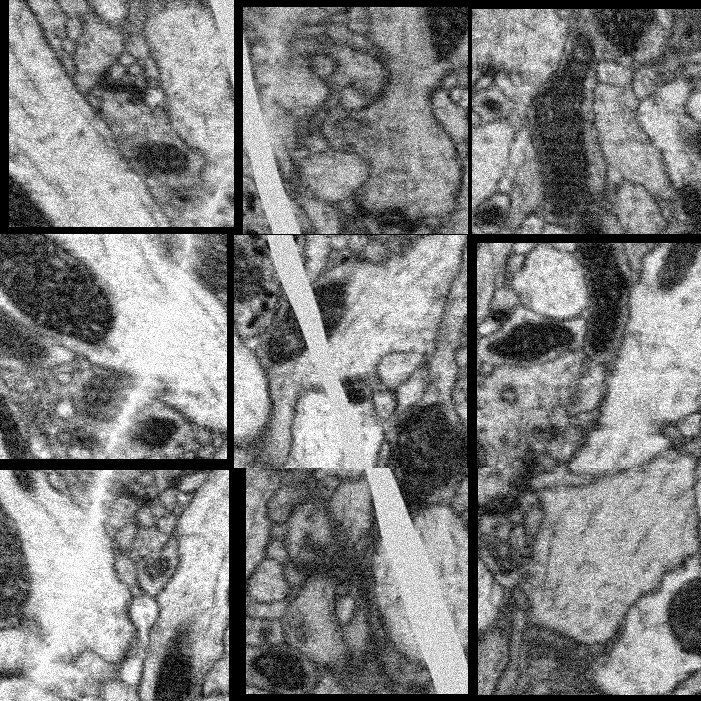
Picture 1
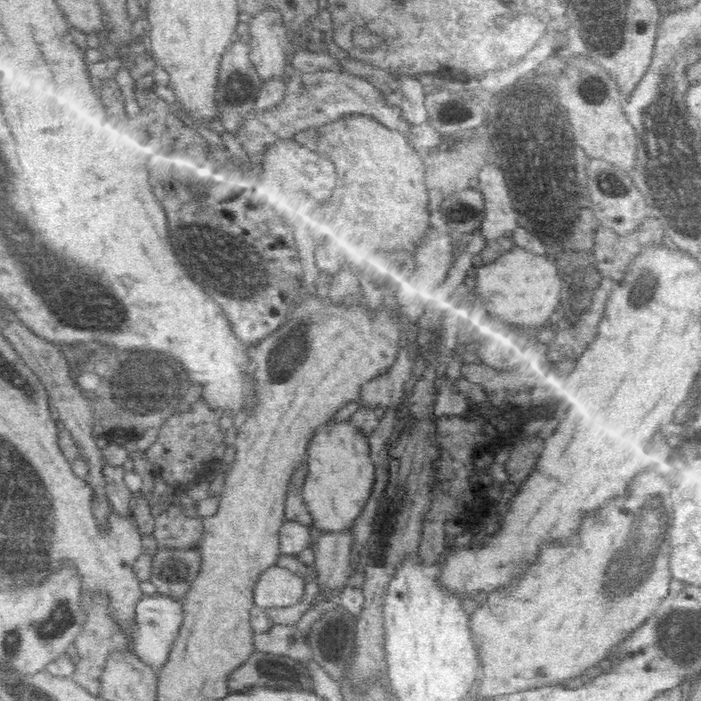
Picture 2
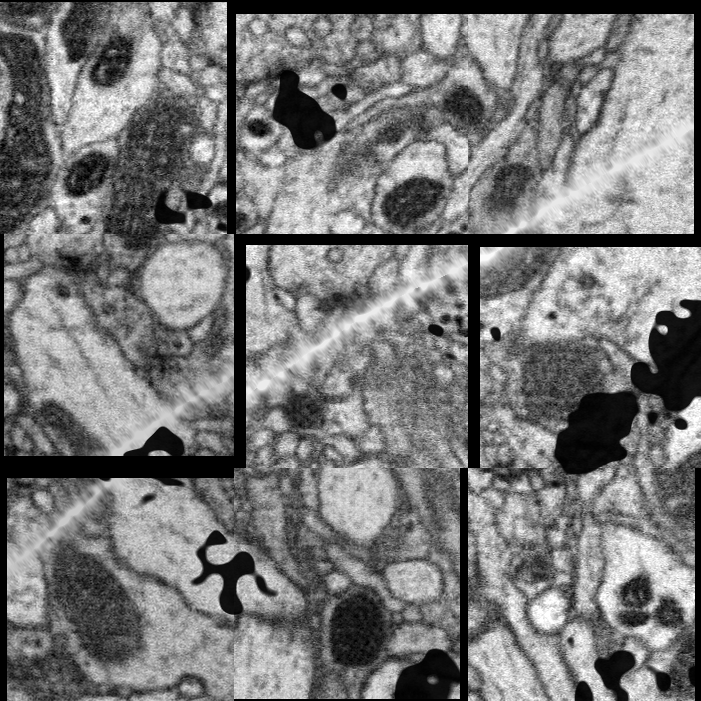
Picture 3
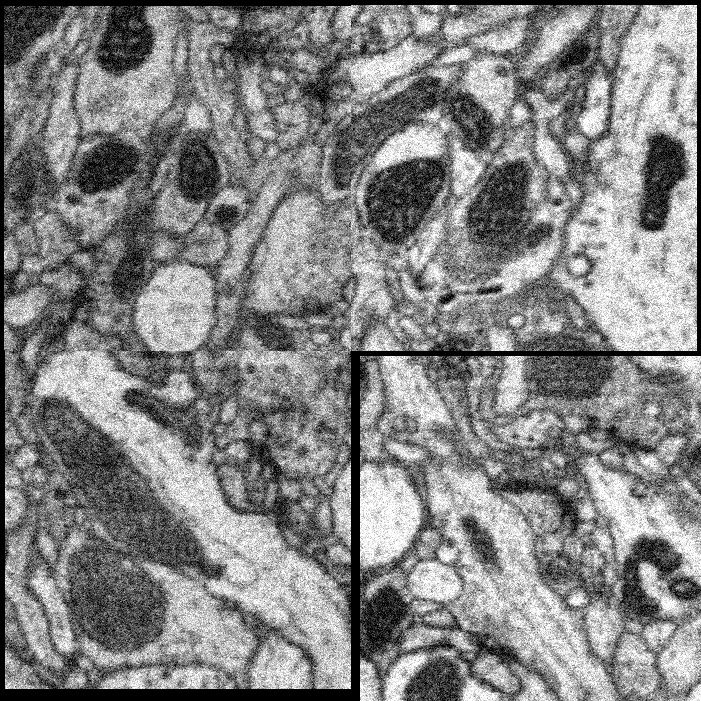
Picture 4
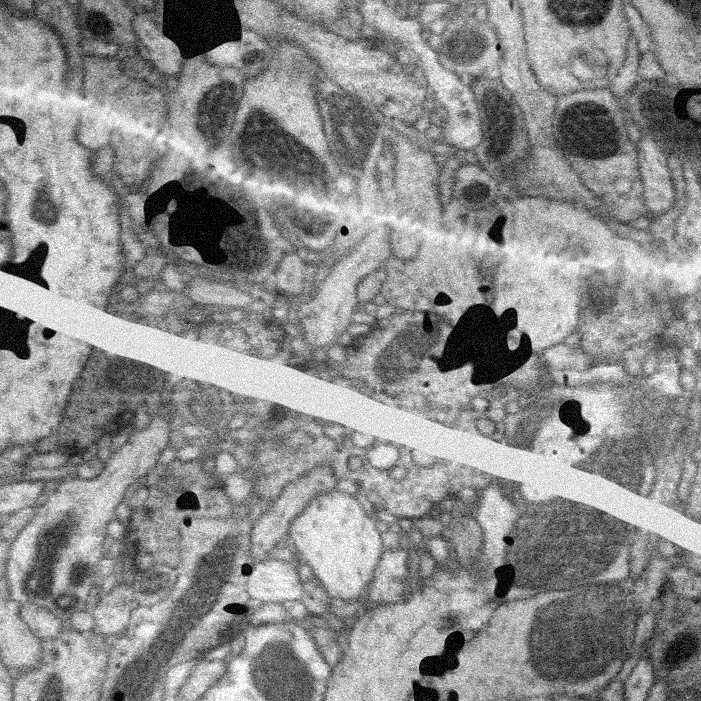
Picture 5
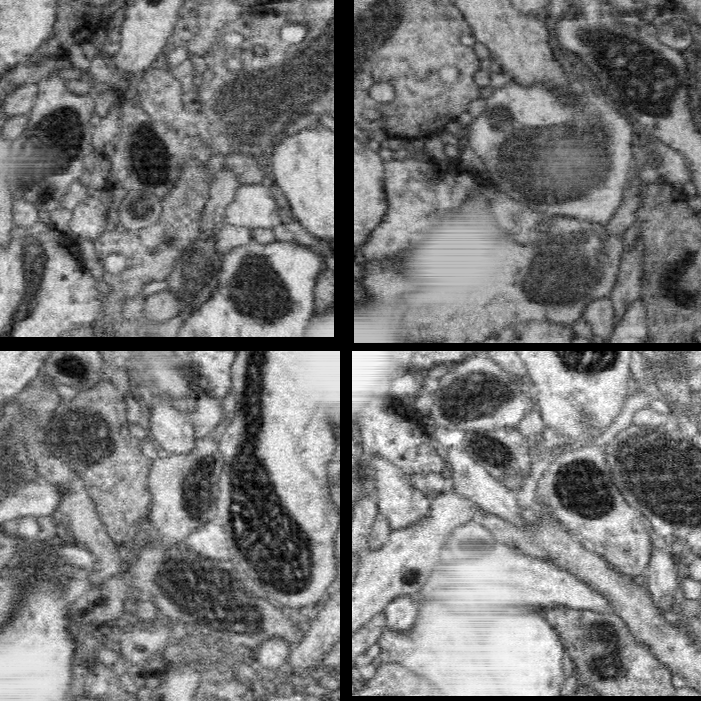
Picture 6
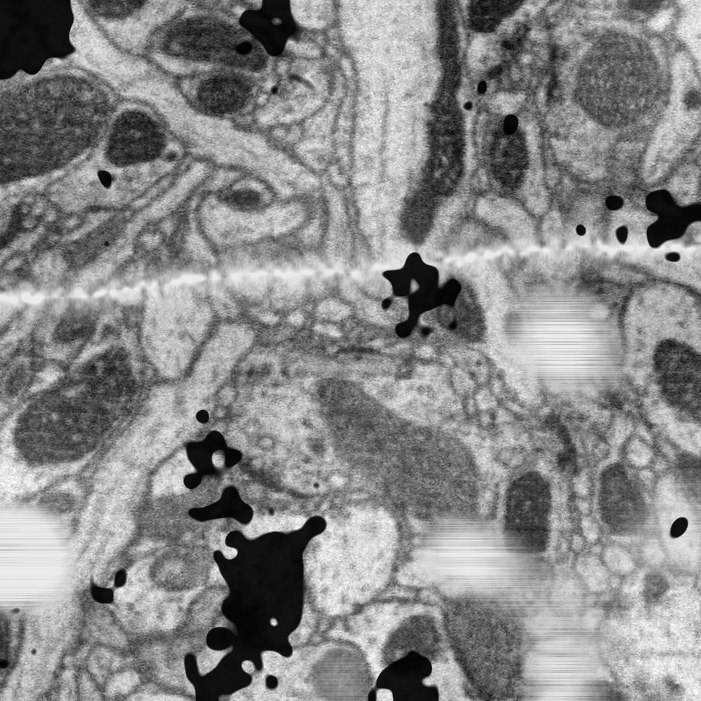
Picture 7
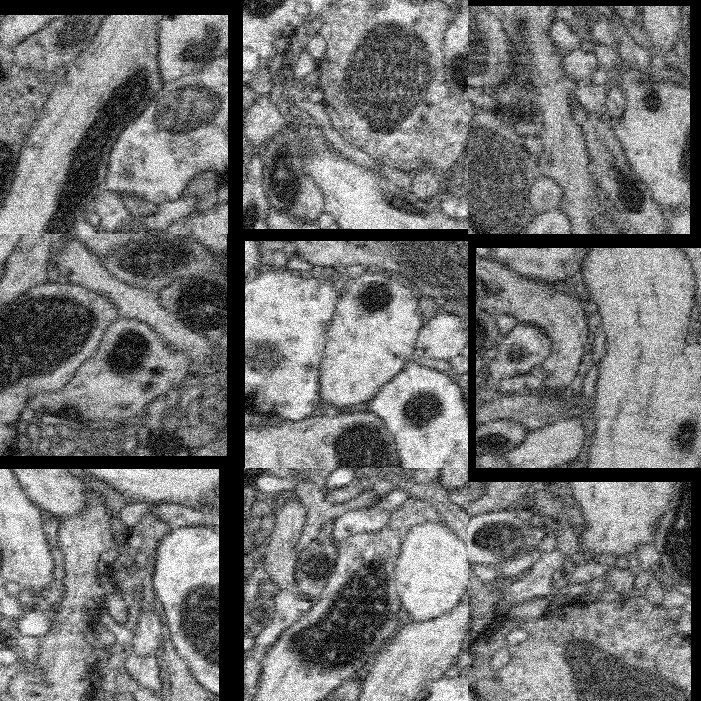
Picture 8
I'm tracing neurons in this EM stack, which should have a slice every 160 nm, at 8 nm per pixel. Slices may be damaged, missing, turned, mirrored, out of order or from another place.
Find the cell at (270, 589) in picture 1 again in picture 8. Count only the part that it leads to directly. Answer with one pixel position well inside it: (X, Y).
(443, 336)

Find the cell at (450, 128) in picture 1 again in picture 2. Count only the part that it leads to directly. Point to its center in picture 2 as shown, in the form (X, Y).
(307, 106)

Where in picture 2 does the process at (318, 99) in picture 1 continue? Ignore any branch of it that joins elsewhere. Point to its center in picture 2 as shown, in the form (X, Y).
(269, 43)

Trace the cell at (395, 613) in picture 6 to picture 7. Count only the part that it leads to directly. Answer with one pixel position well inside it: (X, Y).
(288, 287)

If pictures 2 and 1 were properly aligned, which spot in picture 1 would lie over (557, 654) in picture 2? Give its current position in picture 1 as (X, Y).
(578, 632)

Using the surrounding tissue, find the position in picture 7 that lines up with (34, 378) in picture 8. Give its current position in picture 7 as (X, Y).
(48, 156)

